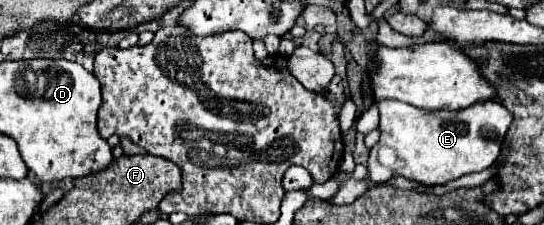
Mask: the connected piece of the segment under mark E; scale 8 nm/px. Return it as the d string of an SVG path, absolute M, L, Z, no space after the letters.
M394 99L376 103L380 111L380 141L370 151L368 175L364 181L380 185L394 175L404 175L424 185L446 185L462 175L478 173L498 161L512 113L496 101L460 111L430 113Z

